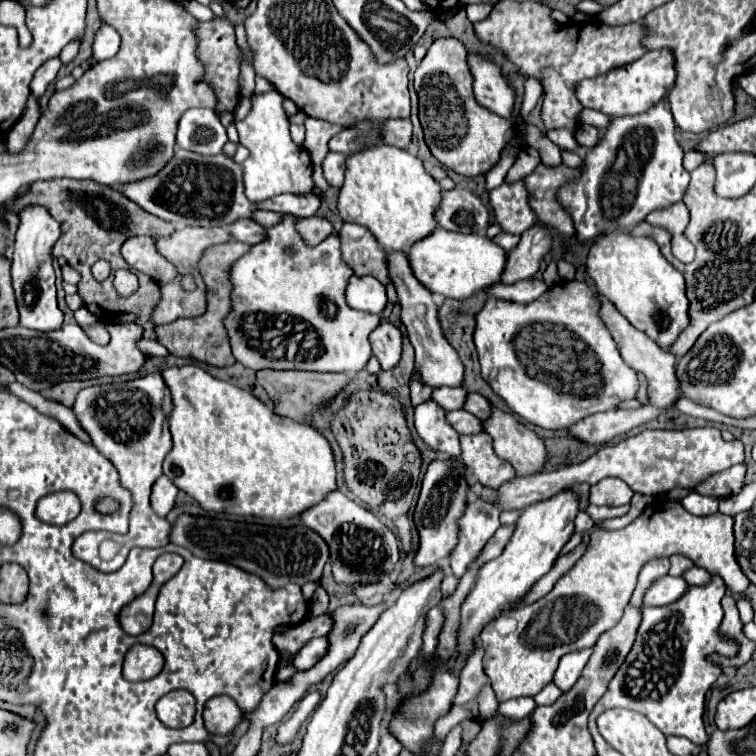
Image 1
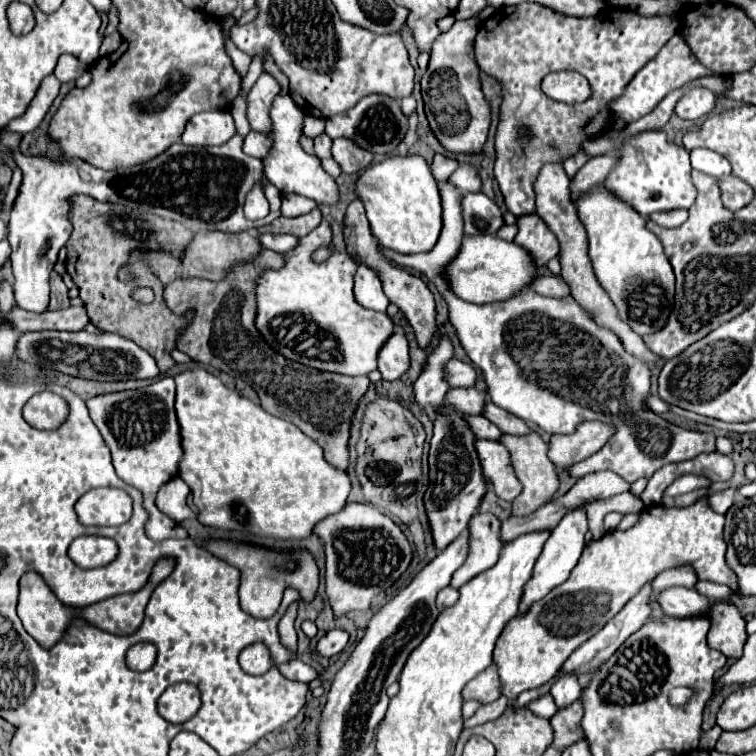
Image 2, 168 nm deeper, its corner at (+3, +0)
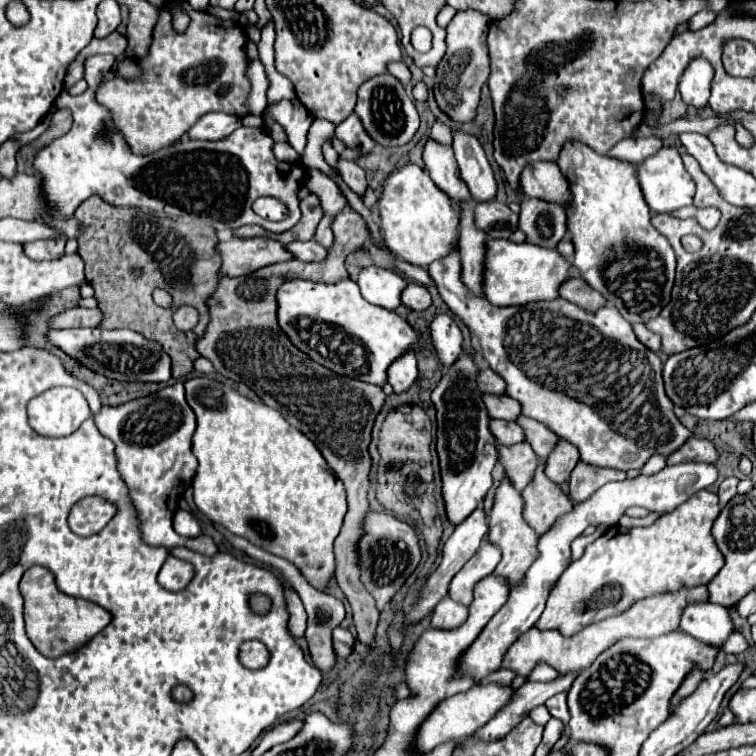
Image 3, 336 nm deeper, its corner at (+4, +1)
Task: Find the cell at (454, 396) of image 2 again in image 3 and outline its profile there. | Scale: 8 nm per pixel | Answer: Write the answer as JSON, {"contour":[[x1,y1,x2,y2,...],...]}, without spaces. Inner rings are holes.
{"contour":[[484,395,484,405,492,419,516,421,518,413,522,411,520,403,508,395]]}

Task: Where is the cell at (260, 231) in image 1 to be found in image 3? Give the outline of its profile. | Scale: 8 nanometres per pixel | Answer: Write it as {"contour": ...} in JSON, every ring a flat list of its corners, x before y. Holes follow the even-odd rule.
{"contour":[[296,241,296,243,286,245,286,249,290,253,294,253,296,259,306,261,306,263,318,263,318,261,326,259,326,255,328,255,328,251,320,243,316,243,316,241,306,241,306,243]]}

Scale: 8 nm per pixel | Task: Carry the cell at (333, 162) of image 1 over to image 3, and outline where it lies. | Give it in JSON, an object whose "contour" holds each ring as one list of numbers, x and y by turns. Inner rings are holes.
{"contour":[[350,113,334,131,334,135,344,141,348,147,362,147,362,155,370,153,374,147,374,139,370,139,370,135,366,135,366,129,362,127,362,121,358,119,358,115]]}

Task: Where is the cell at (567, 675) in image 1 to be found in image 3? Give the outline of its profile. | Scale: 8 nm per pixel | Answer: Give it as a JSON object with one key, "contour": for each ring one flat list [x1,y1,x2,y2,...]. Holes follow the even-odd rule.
{"contour":[[558,693,558,695,550,697,544,705,546,705,546,709,550,711,550,715,552,715,552,717,560,719,564,725,568,723,570,715,568,715,568,707,566,707,566,693]]}

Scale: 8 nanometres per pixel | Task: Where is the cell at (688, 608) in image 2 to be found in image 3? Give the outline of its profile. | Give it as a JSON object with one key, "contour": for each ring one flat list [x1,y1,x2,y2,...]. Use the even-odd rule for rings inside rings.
{"contour":[[710,601,688,605,678,629,716,649,722,649,724,641,736,631,730,611]]}

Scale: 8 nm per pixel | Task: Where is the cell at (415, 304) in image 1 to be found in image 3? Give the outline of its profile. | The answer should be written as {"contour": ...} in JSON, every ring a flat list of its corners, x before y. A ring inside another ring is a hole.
{"contour":[[488,367,488,369,480,371,480,375,478,375,478,389,480,389,482,393,504,395,506,383,504,383,504,379,502,379,498,373,494,373,494,371]]}

